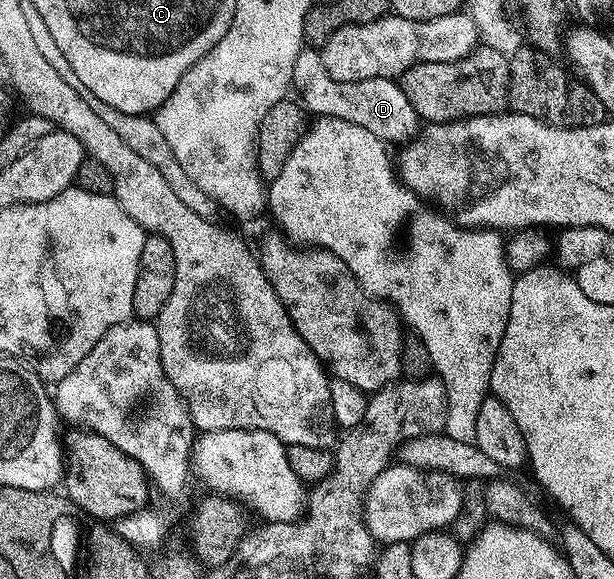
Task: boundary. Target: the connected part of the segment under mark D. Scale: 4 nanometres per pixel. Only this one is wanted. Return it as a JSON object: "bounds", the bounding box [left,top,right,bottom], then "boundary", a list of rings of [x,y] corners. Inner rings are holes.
{"bounds":[292,47,420,145],"boundary":[[[304,47],[294,65],[292,84],[297,91],[303,108],[313,116],[322,118],[338,117],[352,125],[363,126],[370,133],[380,137],[388,145],[394,143],[409,144],[419,134],[420,120],[405,96],[399,82],[388,78],[369,78],[360,82],[336,82],[324,69],[321,52]],[[312,112],[312,113],[311,113]],[[418,131],[418,133],[417,133]]]}

